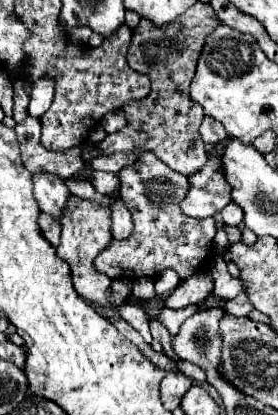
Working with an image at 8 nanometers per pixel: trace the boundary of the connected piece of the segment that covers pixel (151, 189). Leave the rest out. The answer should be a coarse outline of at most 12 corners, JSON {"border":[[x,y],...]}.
{"border":[[141,152],[119,172],[135,230],[95,258],[115,278],[207,266],[215,220],[187,218],[187,176]]}

